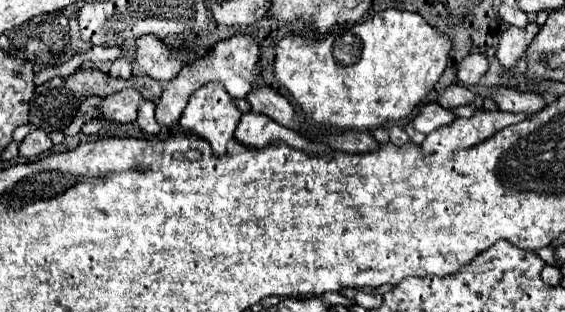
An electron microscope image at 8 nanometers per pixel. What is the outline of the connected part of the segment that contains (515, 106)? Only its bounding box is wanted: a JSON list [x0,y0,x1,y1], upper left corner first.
[492,88,546,116]

